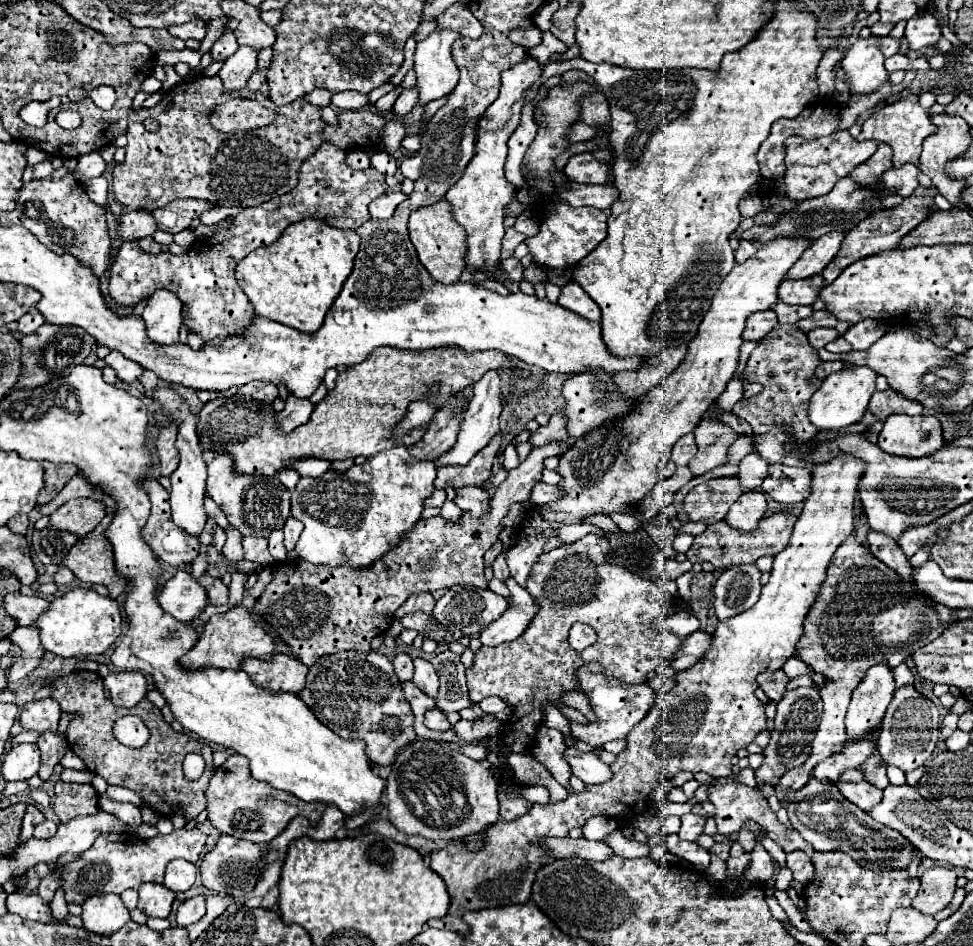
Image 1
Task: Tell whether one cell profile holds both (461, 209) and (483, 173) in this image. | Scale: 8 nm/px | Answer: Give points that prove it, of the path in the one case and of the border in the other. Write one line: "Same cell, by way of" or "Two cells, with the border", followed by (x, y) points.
Same cell, by way of (473, 194)

